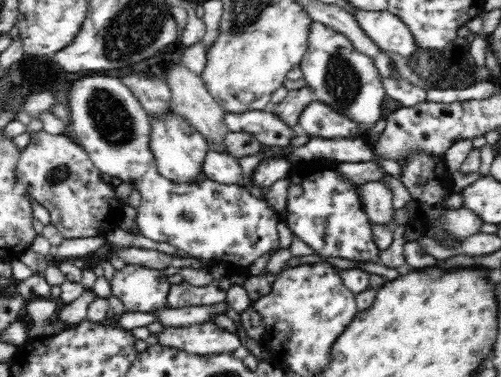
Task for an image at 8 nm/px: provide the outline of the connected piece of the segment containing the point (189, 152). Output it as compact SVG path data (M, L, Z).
M174 111L149 117L149 150L153 154L153 161L157 164L157 171L177 184L197 182L201 174L201 163L205 159L205 153L209 150L206 138Z

